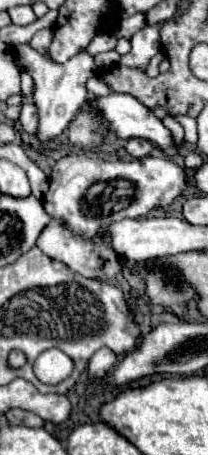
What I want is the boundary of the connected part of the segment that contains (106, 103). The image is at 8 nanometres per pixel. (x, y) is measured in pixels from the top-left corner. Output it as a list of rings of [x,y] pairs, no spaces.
[[[113,92],[97,98],[95,106],[103,118],[111,122],[111,130],[119,138],[145,138],[167,156],[177,156],[181,152],[181,144],[173,142],[171,130],[165,128],[163,122],[155,118],[151,110],[145,108],[135,96]]]

